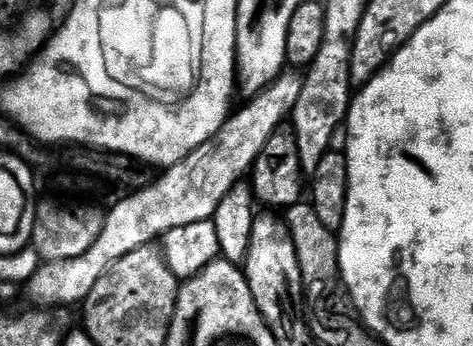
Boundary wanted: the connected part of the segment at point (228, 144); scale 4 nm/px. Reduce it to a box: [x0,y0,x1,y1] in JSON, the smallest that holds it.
[36,69,305,307]

